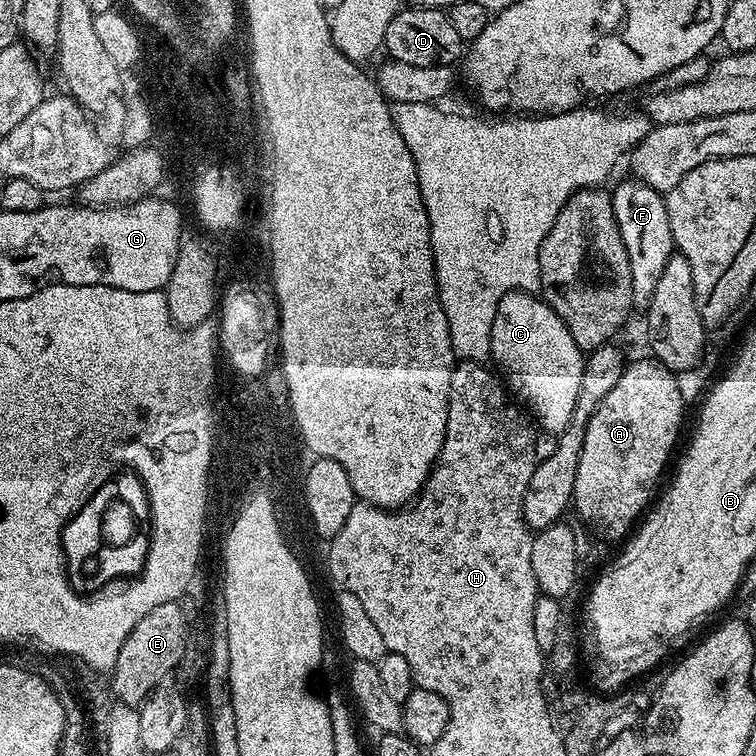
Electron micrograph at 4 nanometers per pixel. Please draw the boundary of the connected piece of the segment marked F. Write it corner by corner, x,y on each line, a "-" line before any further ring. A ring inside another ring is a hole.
627,178
616,189
611,189
614,218
618,222
618,234
622,236
622,246
626,248
626,258
630,262
630,290
632,307
647,309
654,294
659,275
666,262
674,255
674,245
670,234
670,218
666,214
666,202
661,193
655,192
641,180

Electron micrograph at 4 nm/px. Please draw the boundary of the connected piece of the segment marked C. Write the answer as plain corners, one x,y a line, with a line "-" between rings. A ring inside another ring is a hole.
508,292
500,299
498,310
494,314
490,360
514,396
516,391
515,399
527,409
531,419
543,431
559,434
566,430
566,426
570,426
570,418
578,402
578,390
582,386
585,359
585,353
574,342
570,330
566,330
562,318
558,318
556,311
539,295
530,292

